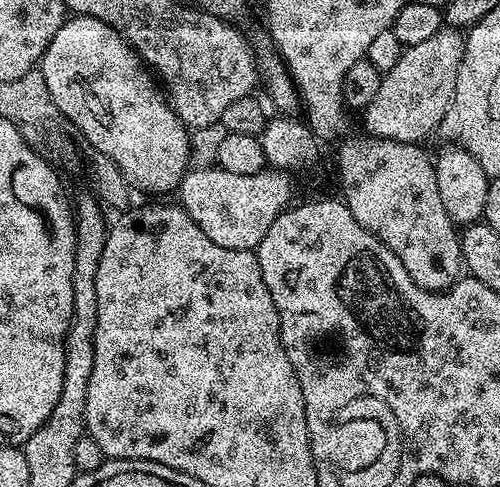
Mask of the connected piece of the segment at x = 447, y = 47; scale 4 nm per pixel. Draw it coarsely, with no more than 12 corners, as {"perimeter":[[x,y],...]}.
{"perimeter":[[444,28],[406,47],[362,111],[373,138],[434,135],[464,45]]}

